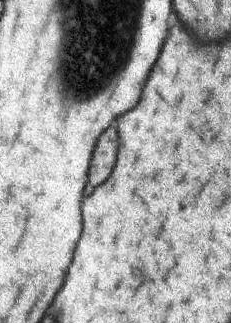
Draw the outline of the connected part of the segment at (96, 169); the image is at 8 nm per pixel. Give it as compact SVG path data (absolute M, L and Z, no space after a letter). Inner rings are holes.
M113 119L111 127L107 127L107 131L103 131L101 137L97 139L89 165L89 183L93 187L109 179L115 165L115 155L117 155L117 119Z

